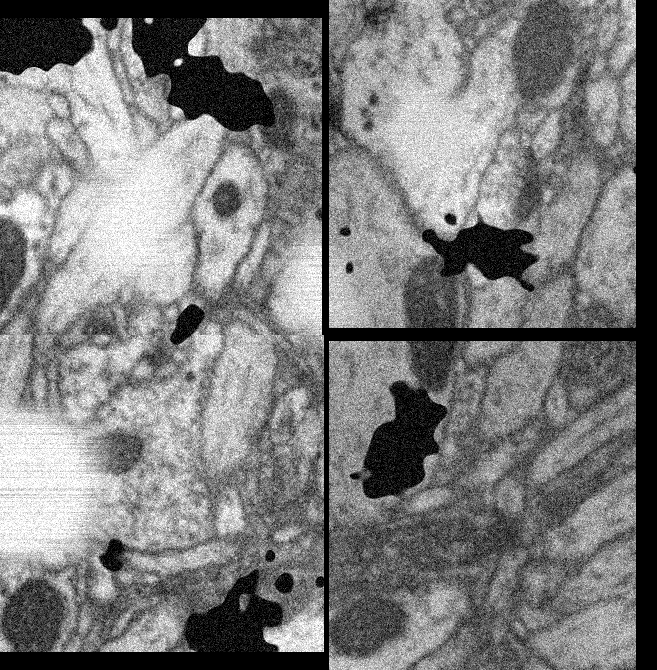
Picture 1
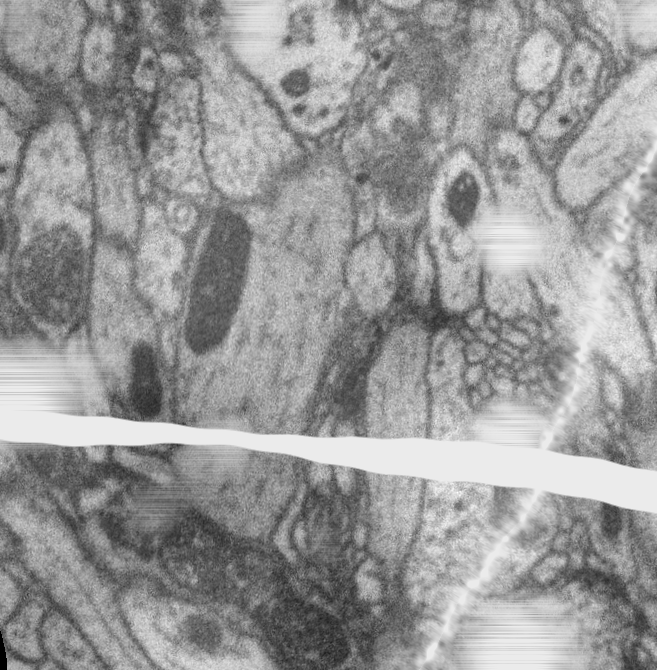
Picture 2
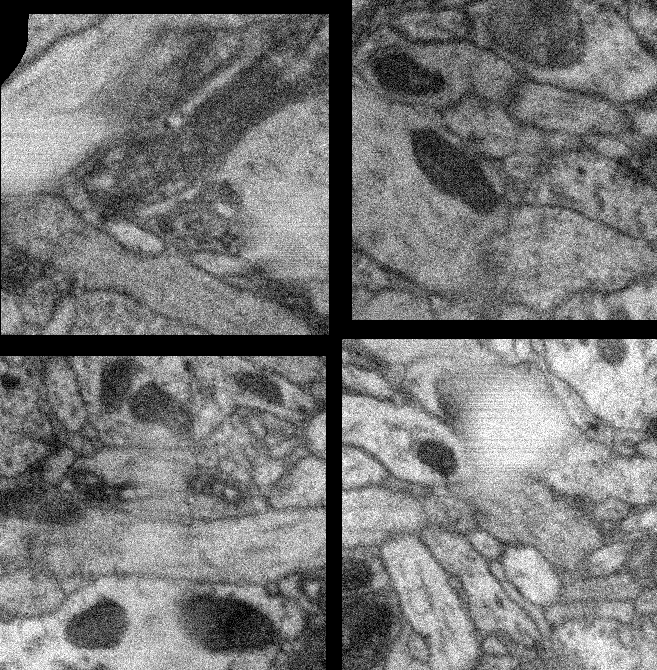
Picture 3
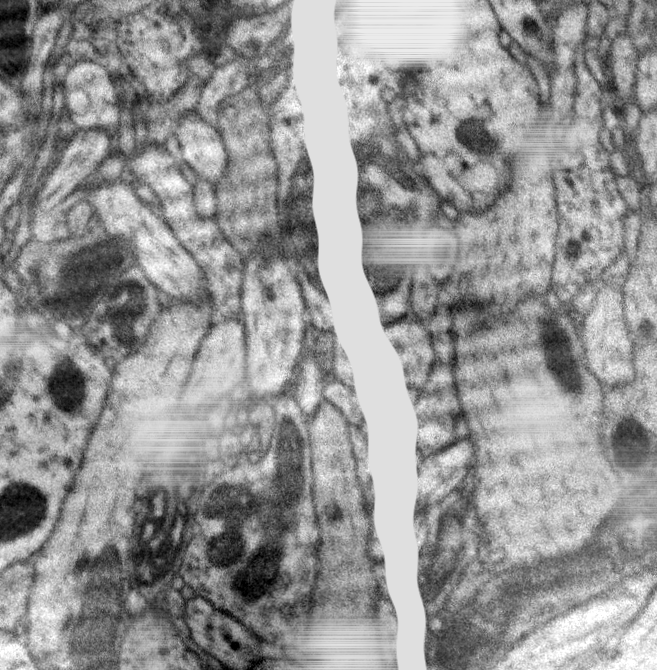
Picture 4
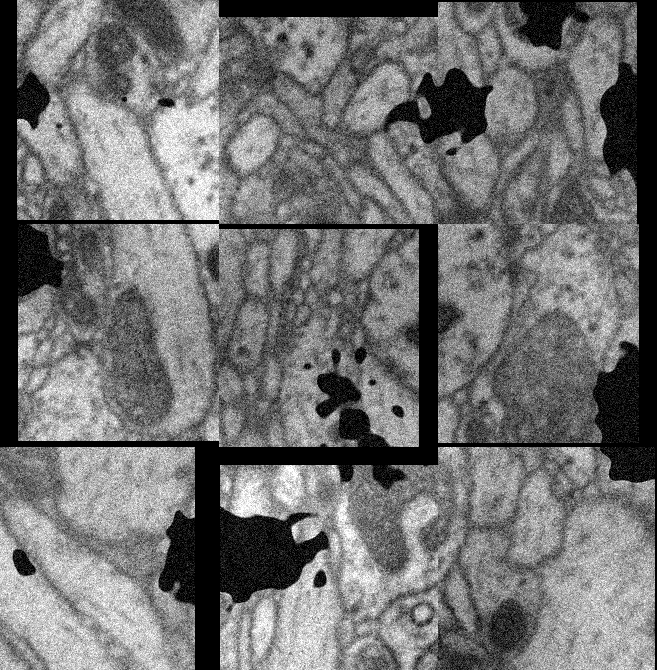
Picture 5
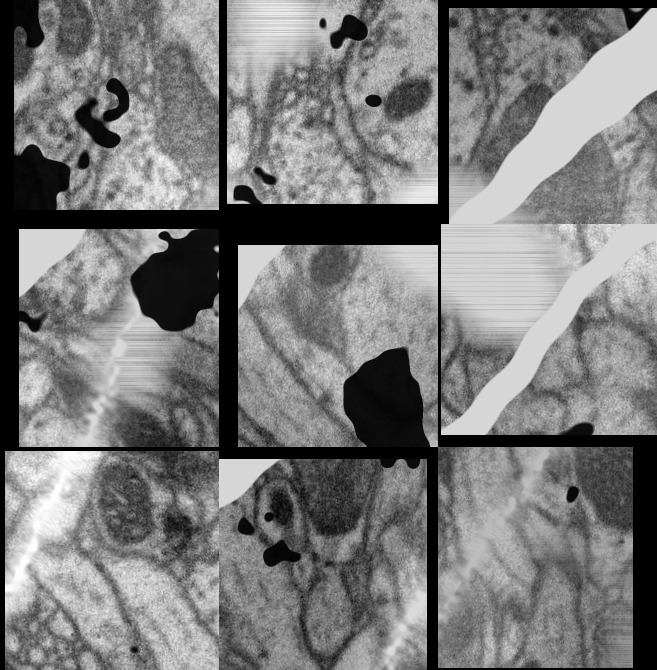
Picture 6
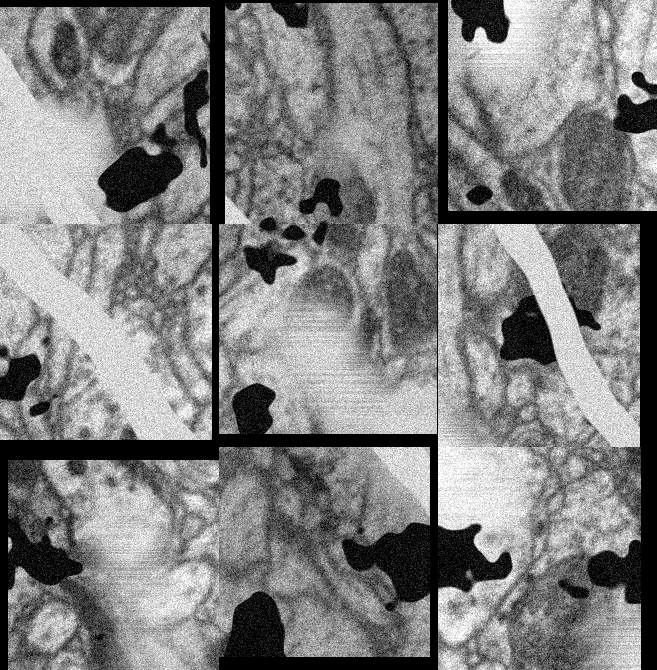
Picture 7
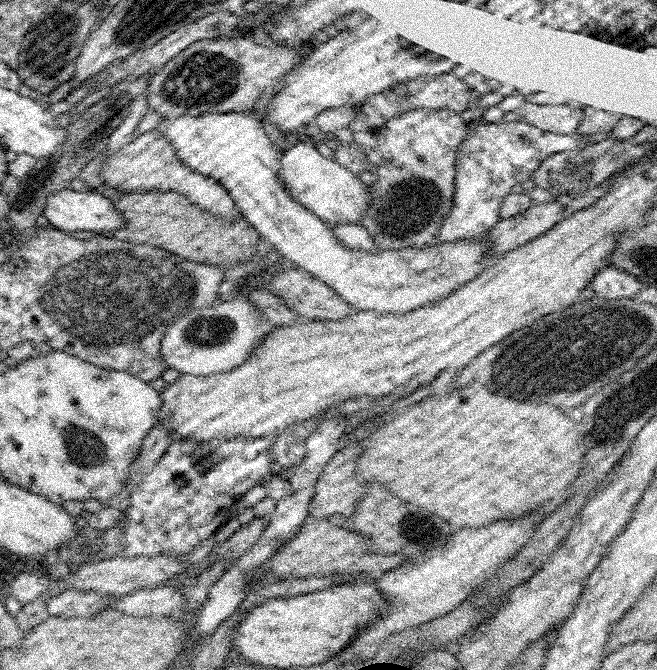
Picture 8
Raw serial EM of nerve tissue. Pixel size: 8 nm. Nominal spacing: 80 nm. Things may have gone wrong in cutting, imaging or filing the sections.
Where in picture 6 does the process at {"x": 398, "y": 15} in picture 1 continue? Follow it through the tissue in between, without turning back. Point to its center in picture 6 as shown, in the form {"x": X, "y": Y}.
{"x": 413, "y": 78}

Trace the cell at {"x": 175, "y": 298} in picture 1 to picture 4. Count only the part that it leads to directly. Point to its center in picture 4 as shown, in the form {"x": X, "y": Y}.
{"x": 218, "y": 365}

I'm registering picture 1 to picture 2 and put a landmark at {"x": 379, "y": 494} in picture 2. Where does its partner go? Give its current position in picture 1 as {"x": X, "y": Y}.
{"x": 244, "y": 441}

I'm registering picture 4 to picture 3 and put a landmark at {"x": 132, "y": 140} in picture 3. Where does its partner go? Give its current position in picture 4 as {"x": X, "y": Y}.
{"x": 503, "y": 648}

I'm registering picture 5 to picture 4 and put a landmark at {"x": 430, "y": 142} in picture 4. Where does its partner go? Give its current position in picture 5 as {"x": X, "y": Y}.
{"x": 490, "y": 322}

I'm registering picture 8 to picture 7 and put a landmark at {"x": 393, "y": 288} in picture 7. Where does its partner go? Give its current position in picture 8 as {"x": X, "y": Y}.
{"x": 157, "y": 26}

